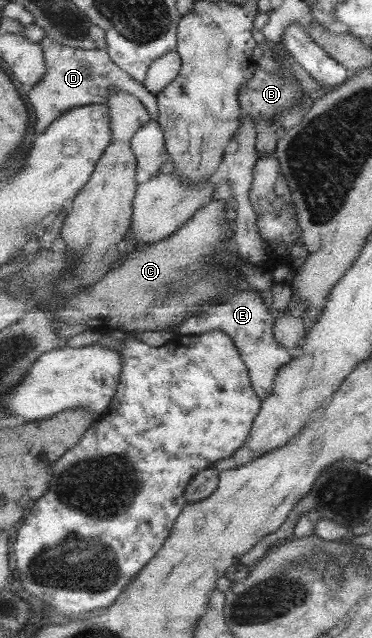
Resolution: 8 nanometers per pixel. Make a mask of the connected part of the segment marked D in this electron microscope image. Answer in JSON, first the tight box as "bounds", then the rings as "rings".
{"bounds":[28,38,160,134],"rings":[[[44,38],[39,42],[44,47],[48,71],[28,93],[36,112],[36,132],[43,134],[64,112],[88,104],[108,104],[113,91],[122,90],[136,96],[147,108],[153,121],[159,121],[160,108],[157,95],[144,83],[135,80],[128,72],[113,62],[104,49],[81,49],[61,44],[58,40]]]}

